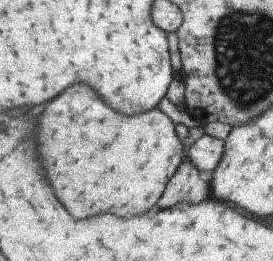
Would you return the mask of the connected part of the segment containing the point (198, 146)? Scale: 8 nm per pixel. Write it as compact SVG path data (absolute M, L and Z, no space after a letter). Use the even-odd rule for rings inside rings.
M204 134L190 144L185 153L185 160L192 163L202 174L209 175L218 164L222 147L222 139Z

